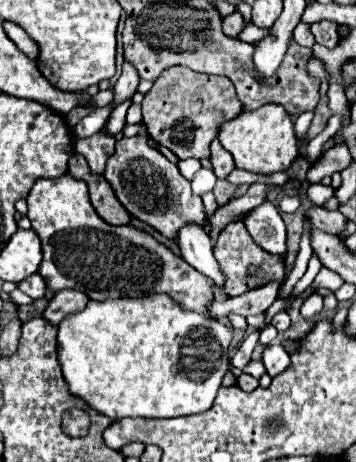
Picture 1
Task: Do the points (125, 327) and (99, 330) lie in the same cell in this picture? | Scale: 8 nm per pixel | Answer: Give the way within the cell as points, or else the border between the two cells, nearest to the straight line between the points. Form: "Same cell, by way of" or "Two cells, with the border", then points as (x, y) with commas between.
Same cell, by way of (100, 328)

